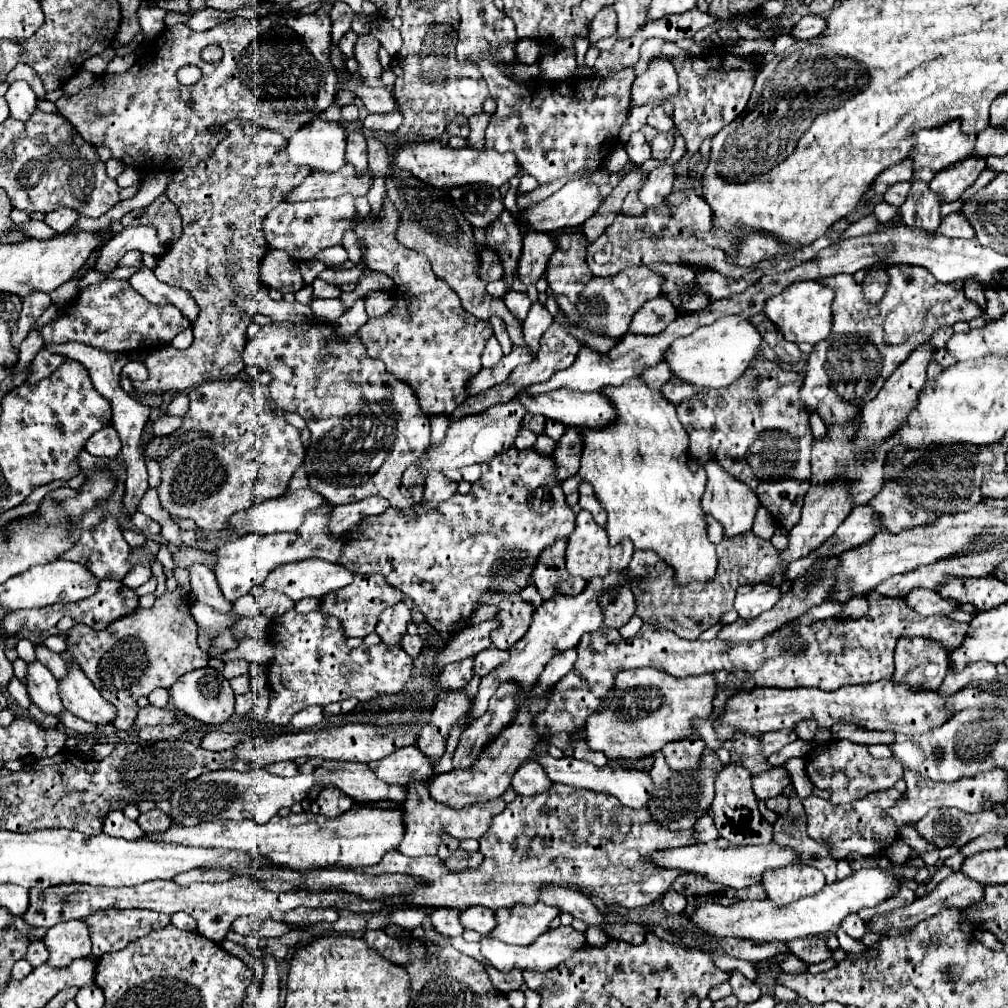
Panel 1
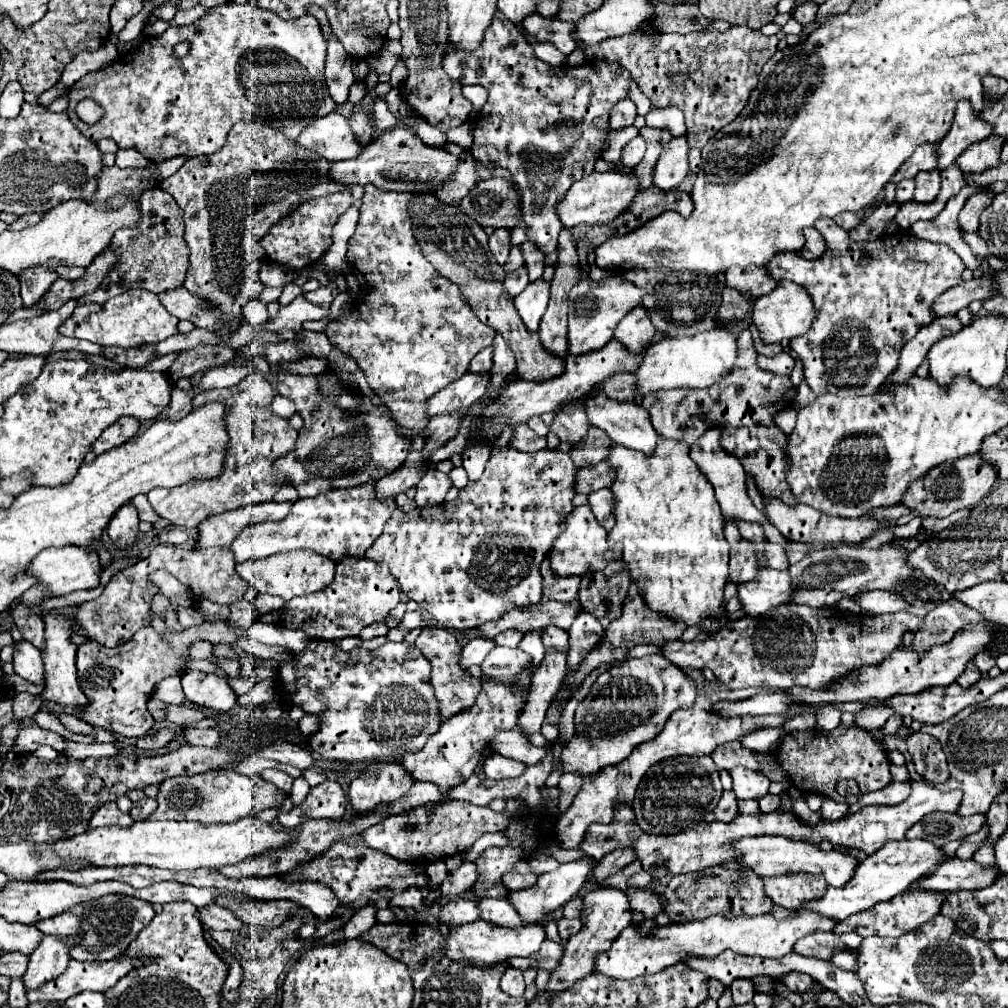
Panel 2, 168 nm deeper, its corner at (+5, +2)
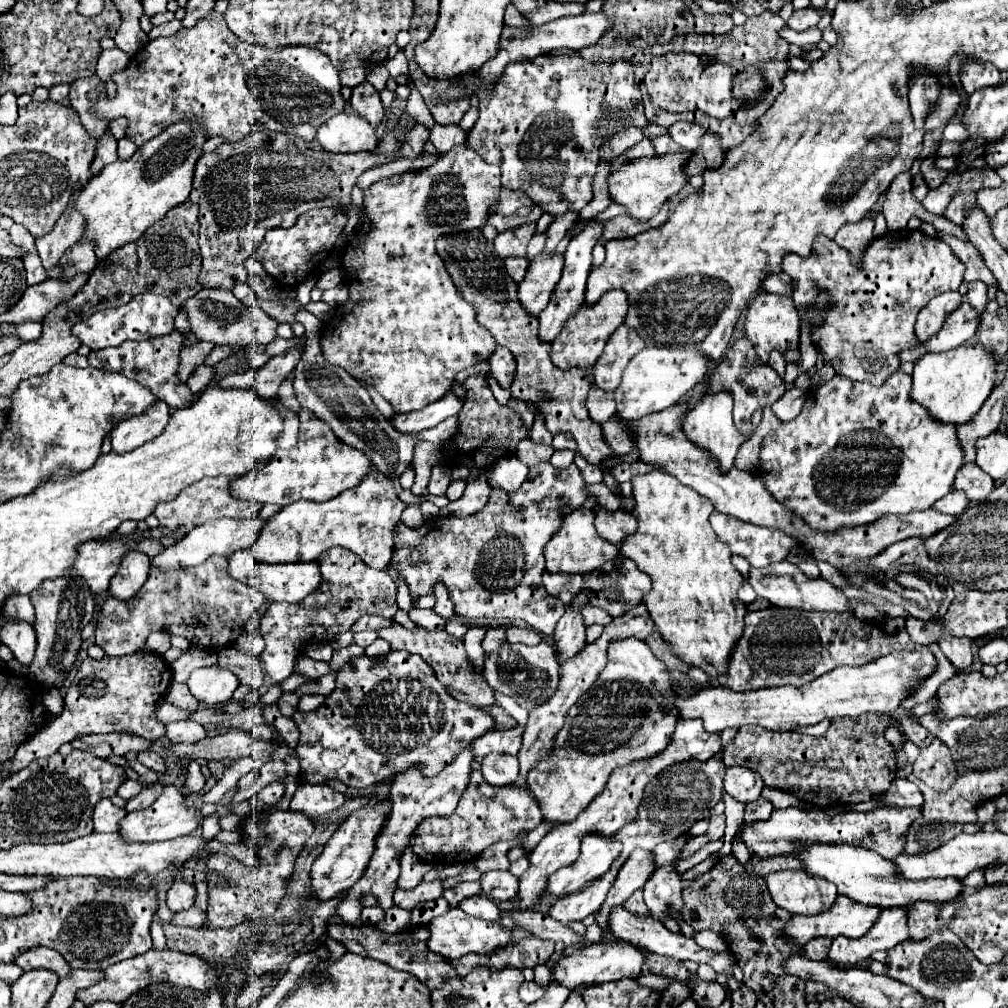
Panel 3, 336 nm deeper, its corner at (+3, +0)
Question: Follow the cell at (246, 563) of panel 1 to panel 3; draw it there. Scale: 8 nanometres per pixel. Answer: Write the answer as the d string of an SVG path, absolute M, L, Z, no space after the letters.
M370 471L358 487L344 491L338 499L326 503L296 501L270 517L254 543L254 555L262 563L298 563L314 561L322 551L344 547L356 553L368 566L386 569L394 551L394 525L400 521L406 505L398 499L400 483L386 483L382 475Z

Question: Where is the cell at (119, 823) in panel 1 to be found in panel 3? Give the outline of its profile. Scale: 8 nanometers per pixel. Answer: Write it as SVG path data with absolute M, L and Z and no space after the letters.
M110 799L98 801L96 807L94 807L94 813L92 813L94 831L98 831L98 833L114 833L114 831L118 831L118 823L120 823L120 819L124 815L126 815L126 811L114 807Z

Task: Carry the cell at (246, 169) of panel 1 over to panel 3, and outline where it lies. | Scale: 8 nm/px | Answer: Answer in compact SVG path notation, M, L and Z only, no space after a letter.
M416 123L406 135L406 147L398 155L356 153L354 161L342 157L342 175L336 173L334 163L326 161L326 151L320 151L316 141L306 141L298 135L282 135L276 131L250 133L240 141L226 141L212 153L198 159L190 201L200 205L200 253L202 271L198 281L204 287L232 289L236 281L246 281L248 271L244 261L254 255L262 235L270 229L286 229L296 219L314 207L346 207L350 205L350 191L358 175L368 167L376 167L396 159L416 159L426 143L430 131Z

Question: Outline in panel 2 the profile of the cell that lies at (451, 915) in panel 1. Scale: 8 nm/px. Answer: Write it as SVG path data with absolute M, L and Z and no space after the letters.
M454 897L442 905L440 911L440 921L446 927L458 927L464 923L472 923L478 919L478 909L476 901L466 899L466 897Z

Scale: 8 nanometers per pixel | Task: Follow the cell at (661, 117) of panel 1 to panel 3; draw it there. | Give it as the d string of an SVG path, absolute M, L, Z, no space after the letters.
M678 121L668 129L670 137L686 151L696 151L700 147L700 139L706 133L706 129L698 123L688 121Z

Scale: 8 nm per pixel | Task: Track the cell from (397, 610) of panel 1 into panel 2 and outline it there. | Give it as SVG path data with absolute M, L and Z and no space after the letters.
M374 623L374 625L368 625L368 629L364 629L364 633L360 633L360 637L362 639L374 639L374 637L380 637L386 633L388 633L388 627L384 623Z

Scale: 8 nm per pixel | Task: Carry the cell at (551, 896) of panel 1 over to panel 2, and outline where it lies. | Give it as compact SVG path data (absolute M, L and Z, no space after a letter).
M512 871L512 873L508 873L508 877L504 877L504 885L508 885L510 891L528 889L528 887L536 885L536 881L538 881L538 875L534 875L534 873L526 873L526 875L522 875L522 873Z

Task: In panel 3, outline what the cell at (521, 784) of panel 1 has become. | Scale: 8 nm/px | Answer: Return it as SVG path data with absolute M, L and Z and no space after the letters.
M490 753L482 761L482 773L484 779L494 787L506 787L512 785L518 777L518 757L504 755L504 753Z

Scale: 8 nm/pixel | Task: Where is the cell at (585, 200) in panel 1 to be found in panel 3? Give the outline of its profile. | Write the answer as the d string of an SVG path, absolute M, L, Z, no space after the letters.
M670 153L660 157L642 157L620 165L616 171L608 175L608 191L612 201L626 205L630 209L630 215L634 215L640 221L652 219L662 209L662 205L674 195L678 195L688 183L684 167L692 157L694 153Z

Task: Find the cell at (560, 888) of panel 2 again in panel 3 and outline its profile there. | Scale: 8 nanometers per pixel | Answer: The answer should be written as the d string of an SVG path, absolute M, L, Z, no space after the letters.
M588 833L582 839L582 849L578 859L550 877L548 893L570 895L584 889L590 881L602 877L620 853L622 853L620 841L600 837L598 833Z

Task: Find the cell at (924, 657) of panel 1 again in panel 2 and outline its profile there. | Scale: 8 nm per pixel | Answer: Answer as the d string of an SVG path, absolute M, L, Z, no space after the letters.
M948 599L944 603L938 603L922 623L920 631L904 633L900 649L910 649L916 653L926 653L928 649L948 643L954 633L964 629L970 623L982 621L982 617L974 611L962 605L956 599Z

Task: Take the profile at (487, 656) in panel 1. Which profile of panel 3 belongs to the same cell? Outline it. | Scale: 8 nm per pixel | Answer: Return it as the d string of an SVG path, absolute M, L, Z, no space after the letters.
M546 641L540 645L504 645L500 651L490 653L484 663L484 679L494 691L500 691L508 697L512 697L518 705L526 707L528 711L536 707L538 703L544 703L550 693L556 691L560 681L562 665L558 661L558 655L554 653L554 647Z

